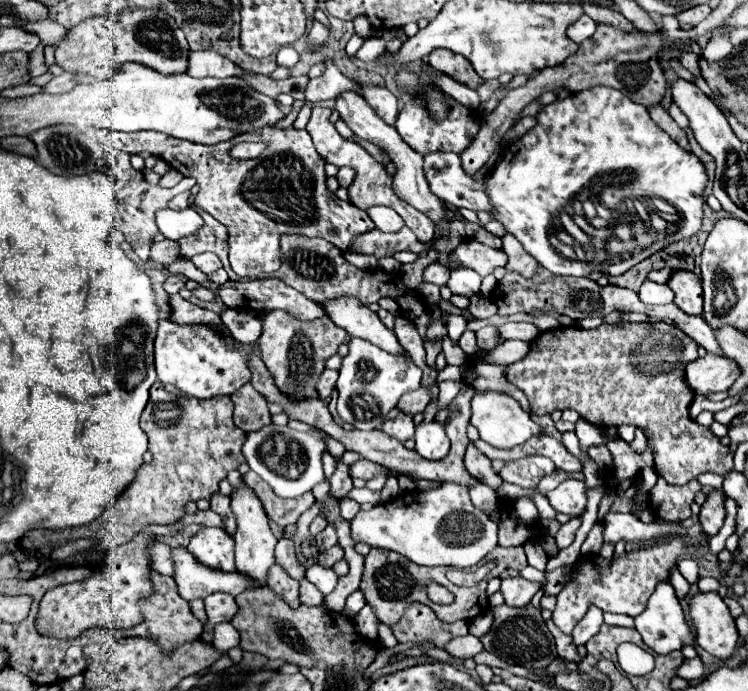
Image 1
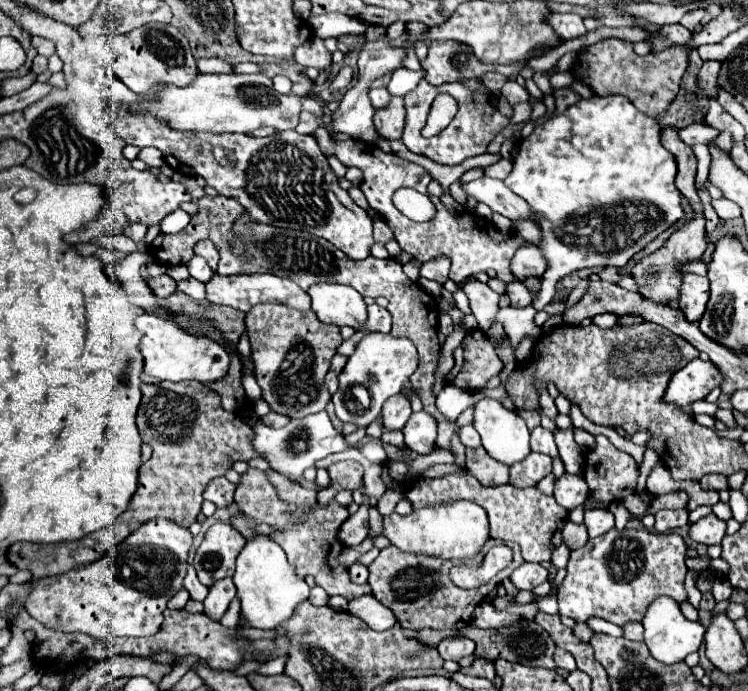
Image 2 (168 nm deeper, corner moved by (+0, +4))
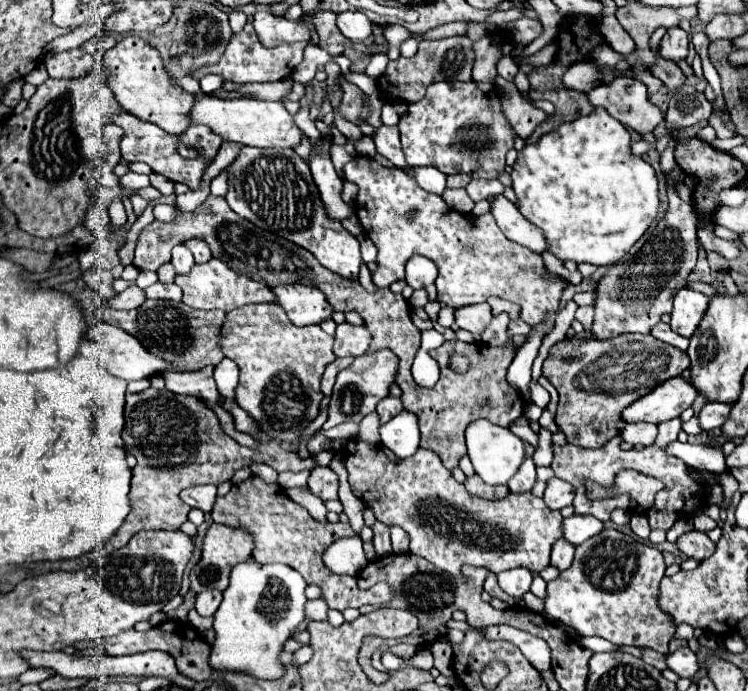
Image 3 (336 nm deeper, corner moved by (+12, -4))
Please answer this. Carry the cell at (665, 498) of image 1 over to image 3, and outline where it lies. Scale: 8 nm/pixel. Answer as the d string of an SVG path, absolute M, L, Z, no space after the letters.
M624 470L616 476L612 488L600 488L600 486L592 484L592 488L586 488L586 492L588 492L588 498L592 498L592 500L600 500L604 496L628 494L630 496L630 510L632 510L632 502L634 502L636 504L634 512L644 514L646 510L652 508L654 494L663 488L664 484L660 480L654 480L650 476L640 476L640 472Z

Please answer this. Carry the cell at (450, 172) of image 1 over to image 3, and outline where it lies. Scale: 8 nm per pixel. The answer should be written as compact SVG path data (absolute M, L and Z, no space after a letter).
M496 196L492 202L492 214L506 238L530 248L536 254L548 250L546 236L534 224L530 224L506 196Z

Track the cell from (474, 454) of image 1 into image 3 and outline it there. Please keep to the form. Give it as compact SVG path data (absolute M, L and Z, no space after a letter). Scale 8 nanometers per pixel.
M476 474L470 476L470 478L466 478L464 486L466 486L466 490L468 490L472 496L486 498L486 500L500 500L500 498L504 498L504 496L508 494L508 486L496 486L496 488L492 488L492 486L484 484Z

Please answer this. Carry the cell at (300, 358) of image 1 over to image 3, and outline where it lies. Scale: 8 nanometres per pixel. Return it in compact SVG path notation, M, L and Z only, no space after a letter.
M246 304L226 314L220 328L220 348L222 354L238 364L240 382L234 390L236 404L244 408L258 424L258 428L280 442L296 442L302 430L318 416L320 402L324 398L320 390L322 374L330 362L336 360L332 352L332 336L328 336L320 326L294 326L286 312L278 304Z

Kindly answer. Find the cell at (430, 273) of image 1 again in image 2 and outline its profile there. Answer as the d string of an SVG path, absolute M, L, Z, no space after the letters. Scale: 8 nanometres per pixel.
M436 258L436 260L424 262L420 268L420 276L428 278L428 280L436 280L440 284L444 284L448 280L448 272L450 272L450 260L448 258Z

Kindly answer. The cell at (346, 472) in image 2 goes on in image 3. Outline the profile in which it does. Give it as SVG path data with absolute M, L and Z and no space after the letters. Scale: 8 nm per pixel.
M314 468L308 478L308 488L322 500L338 500L338 476L332 468Z

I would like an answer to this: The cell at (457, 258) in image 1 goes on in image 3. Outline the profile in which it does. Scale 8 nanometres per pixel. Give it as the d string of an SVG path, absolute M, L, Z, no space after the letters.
M356 154L348 164L344 164L344 178L358 184L358 188L360 188L354 210L356 210L356 216L358 216L366 236L378 248L378 256L376 256L378 270L372 272L372 282L378 288L388 288L392 282L402 280L404 278L404 260L408 260L408 256L412 256L412 254L422 254L422 256L434 260L434 264L438 266L438 278L436 278L438 302L444 302L452 308L486 302L490 296L498 296L502 300L516 302L522 308L520 318L530 326L546 322L546 318L558 310L560 296L562 296L564 288L568 286L568 282L562 278L558 278L558 280L546 278L548 270L542 262L542 256L508 240L502 234L502 230L498 228L498 224L494 222L494 216L490 212L486 212L482 216L474 216L474 214L464 216L460 212L448 208L446 202L438 194L430 194L430 192L422 190L414 182L414 178L410 178L406 172L402 172L398 168L386 168L386 166L378 164L374 158L360 156L360 154Z

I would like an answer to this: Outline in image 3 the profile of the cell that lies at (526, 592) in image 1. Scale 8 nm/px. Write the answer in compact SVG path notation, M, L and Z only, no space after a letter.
M514 568L514 570L506 570L498 574L498 584L500 588L514 596L514 598L522 598L532 584L532 572L526 568Z

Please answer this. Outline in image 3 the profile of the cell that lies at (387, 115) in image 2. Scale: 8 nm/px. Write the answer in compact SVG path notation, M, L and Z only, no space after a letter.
M390 126L378 128L376 134L374 134L374 144L376 144L378 154L382 154L384 158L388 158L396 168L400 168L400 170L408 170L410 168L406 164L406 160L404 160L398 128L390 128Z

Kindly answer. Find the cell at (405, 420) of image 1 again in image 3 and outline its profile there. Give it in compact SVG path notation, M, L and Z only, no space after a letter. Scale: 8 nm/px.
M386 396L384 400L380 400L378 402L378 408L376 408L376 412L380 414L380 422L384 424L384 422L388 422L390 418L394 418L396 414L400 414L402 412L402 400L400 398L394 398L394 396Z

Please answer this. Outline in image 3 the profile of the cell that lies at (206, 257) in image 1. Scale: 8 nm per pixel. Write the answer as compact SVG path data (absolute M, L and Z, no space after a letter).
M192 238L192 240L188 240L186 246L192 250L192 254L194 254L194 258L196 258L196 264L208 262L208 260L212 258L212 252L210 252L208 244L204 244L204 240L196 240L196 238Z

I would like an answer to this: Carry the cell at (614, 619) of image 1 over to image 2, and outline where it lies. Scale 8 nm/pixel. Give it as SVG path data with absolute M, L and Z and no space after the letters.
M626 622L622 626L624 636L630 640L642 640L642 624L640 622Z

